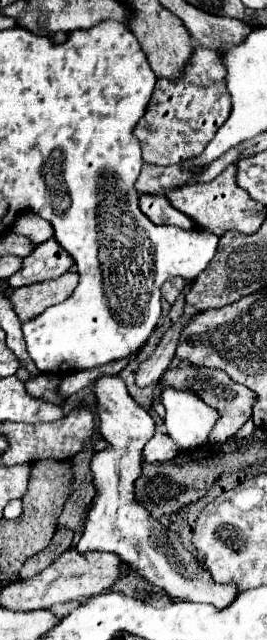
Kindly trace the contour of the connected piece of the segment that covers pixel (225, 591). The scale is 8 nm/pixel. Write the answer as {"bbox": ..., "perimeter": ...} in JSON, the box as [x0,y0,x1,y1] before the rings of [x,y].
{"bbox":[75,375,239,609],"perimeter":[[[119,375],[97,379],[93,393],[97,399],[99,435],[107,441],[107,447],[97,451],[91,459],[95,497],[87,515],[83,537],[75,549],[81,553],[89,549],[113,551],[125,565],[129,565],[133,573],[137,573],[155,589],[167,593],[171,599],[209,603],[215,609],[229,607],[239,593],[237,585],[217,585],[211,573],[197,561],[197,557],[183,547],[179,533],[167,525],[167,519],[151,517],[151,513],[135,499],[135,481],[139,479],[139,451],[155,431],[151,415],[133,401]]]}

